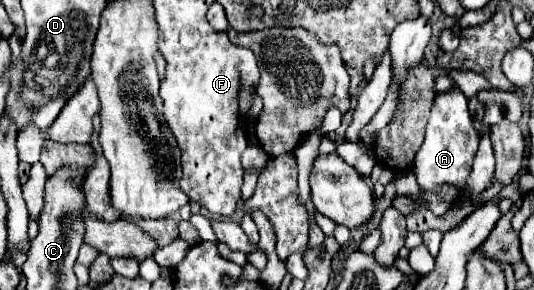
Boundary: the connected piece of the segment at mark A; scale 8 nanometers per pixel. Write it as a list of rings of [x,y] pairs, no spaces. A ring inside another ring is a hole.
[[[459,88],[437,94],[427,124],[427,134],[421,150],[415,156],[413,174],[421,190],[437,190],[441,184],[453,184],[465,190],[465,180],[471,174],[471,164],[477,154],[479,132],[473,128],[473,118],[467,108],[467,98]]]

